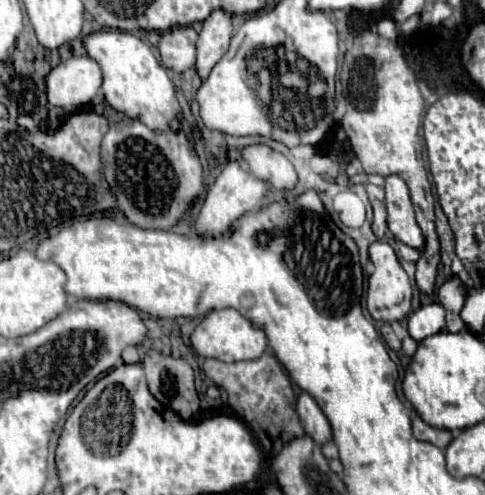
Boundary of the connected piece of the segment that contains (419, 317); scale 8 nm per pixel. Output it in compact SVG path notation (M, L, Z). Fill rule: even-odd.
M436 302L418 308L408 320L408 332L416 342L440 332L442 328L444 328L444 308L440 308L440 304Z

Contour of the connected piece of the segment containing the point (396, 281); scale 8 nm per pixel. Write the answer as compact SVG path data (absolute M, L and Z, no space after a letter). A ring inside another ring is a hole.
M376 240L374 244L370 244L368 252L374 264L374 272L368 278L368 312L374 320L384 320L384 322L402 320L412 306L412 286L410 286L408 274L402 268L392 244L384 240Z

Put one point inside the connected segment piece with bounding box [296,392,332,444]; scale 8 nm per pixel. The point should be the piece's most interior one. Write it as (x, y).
(312, 418)

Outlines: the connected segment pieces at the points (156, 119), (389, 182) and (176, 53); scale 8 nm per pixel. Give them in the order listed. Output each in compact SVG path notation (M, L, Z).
M102 30L84 38L84 50L102 68L102 92L114 110L126 114L128 118L130 112L140 112L138 120L152 130L166 130L170 120L182 118L174 96L174 84L144 40L128 32Z
M392 174L386 176L386 206L388 206L388 228L394 234L396 240L412 246L412 248L424 248L424 236L416 224L414 206L408 194L406 182Z
M176 26L162 34L158 42L158 52L166 68L174 72L184 72L194 66L198 32L192 26Z

